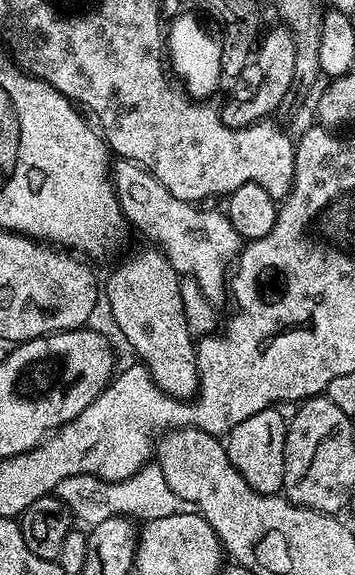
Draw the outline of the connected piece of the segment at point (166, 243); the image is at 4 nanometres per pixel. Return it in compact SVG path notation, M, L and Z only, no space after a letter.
M117 157L111 163L110 173L112 186L116 190L116 199L120 201L120 210L123 211L125 219L132 222L144 234L153 238L164 259L175 268L177 274L185 278L193 278L202 288L202 296L214 304L220 304L226 298L226 283L230 278L230 267L235 263L241 249L242 239L234 224L230 224L227 213L216 210L200 210L199 205L191 202L178 200L171 192L166 192L162 184L155 178L145 166L132 162L128 158Z

